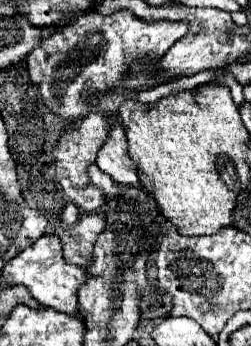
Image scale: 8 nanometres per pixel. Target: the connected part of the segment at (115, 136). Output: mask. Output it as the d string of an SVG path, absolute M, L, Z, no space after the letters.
M116 119L116 123L114 121L110 123L108 137L106 137L104 145L98 151L96 165L122 185L142 187L142 183L136 175L136 165L132 163L132 159L128 159L126 135L124 135L122 123L118 119Z

